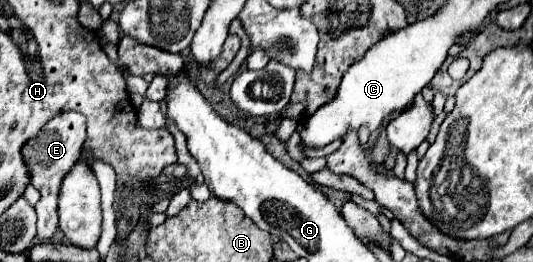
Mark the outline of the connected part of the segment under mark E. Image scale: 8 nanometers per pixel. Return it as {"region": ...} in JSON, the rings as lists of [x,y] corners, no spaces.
{"region":[[[62,111],[60,115],[54,115],[40,131],[40,135],[28,139],[22,147],[22,159],[30,173],[30,183],[40,191],[40,201],[36,203],[36,215],[38,215],[38,239],[48,241],[56,227],[58,227],[58,213],[56,213],[56,199],[58,199],[58,187],[64,175],[72,169],[72,165],[80,159],[80,147],[86,139],[86,119],[80,113],[74,111]]]}

